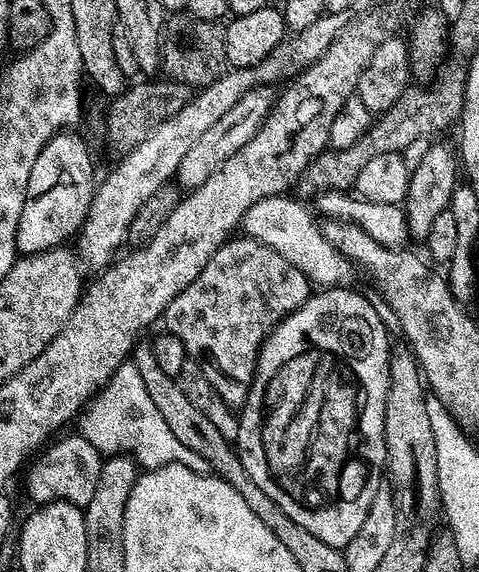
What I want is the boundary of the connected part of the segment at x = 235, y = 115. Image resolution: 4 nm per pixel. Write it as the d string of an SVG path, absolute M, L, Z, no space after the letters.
M259 85L244 93L244 97L240 97L240 101L236 101L236 105L232 105L232 109L228 109L228 113L224 113L224 117L220 117L220 121L212 125L212 129L207 129L196 140L196 145L188 149L188 153L184 153L184 161L180 161L176 176L179 188L193 189L204 185L204 181L208 181L208 177L212 177L212 173L216 173L216 169L220 169L220 165L224 165L224 161L228 161L228 157L236 153L236 149L242 149L252 139L266 120L270 108L274 106L275 96L269 95L264 88L265 86Z

